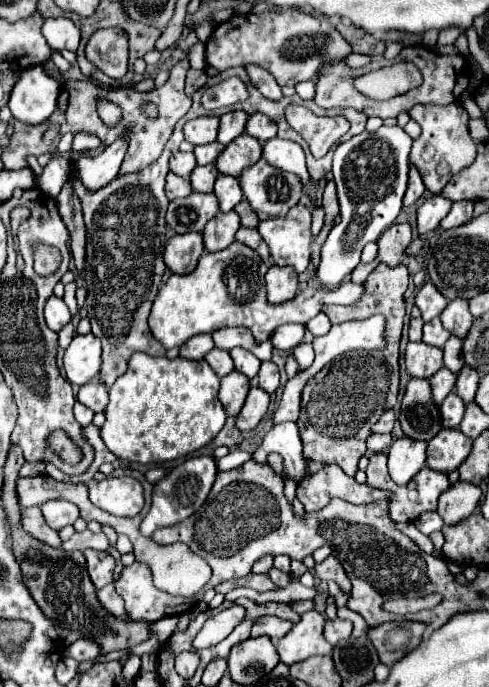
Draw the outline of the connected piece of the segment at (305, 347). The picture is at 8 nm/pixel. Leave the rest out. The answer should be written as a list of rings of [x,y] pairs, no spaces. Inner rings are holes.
[[[301,343],[301,345],[295,347],[293,355],[295,355],[295,361],[299,363],[299,369],[307,369],[307,367],[313,363],[313,345],[311,345],[311,343]],[[301,357],[303,357],[309,365],[307,365],[307,363],[301,363]]]

